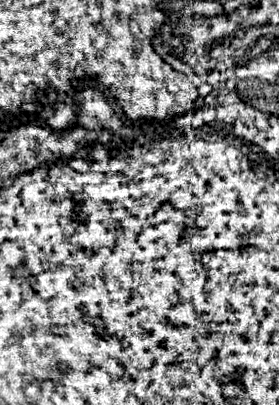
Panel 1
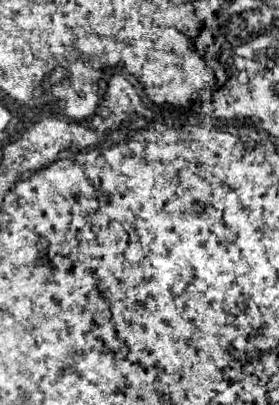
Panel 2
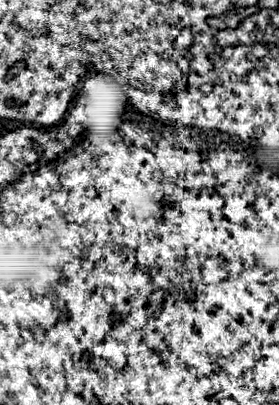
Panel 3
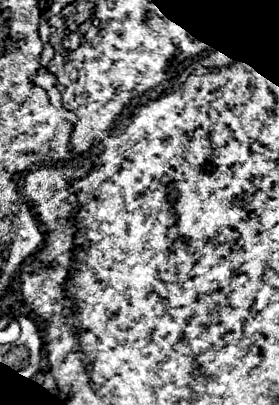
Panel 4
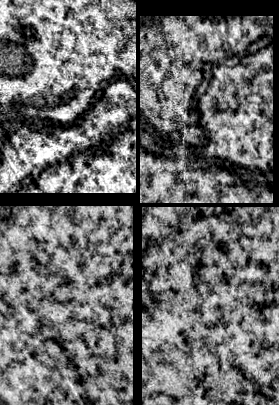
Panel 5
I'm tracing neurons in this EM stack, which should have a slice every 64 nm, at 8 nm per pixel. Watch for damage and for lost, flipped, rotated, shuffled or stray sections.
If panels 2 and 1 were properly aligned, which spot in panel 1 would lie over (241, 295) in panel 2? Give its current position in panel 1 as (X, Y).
(228, 306)

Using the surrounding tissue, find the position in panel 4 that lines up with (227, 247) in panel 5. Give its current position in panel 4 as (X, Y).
(213, 161)

